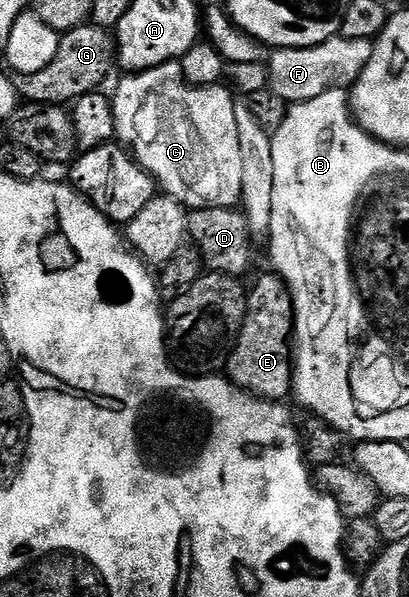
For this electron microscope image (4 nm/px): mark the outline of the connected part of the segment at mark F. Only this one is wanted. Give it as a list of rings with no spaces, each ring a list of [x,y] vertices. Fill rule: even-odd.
[[[337,34],[318,46],[275,49],[266,60],[267,83],[281,98],[288,101],[289,105],[318,98],[318,94],[326,94],[326,90],[351,89],[362,70],[366,70],[366,62],[370,62],[372,46],[371,40],[346,38]]]

